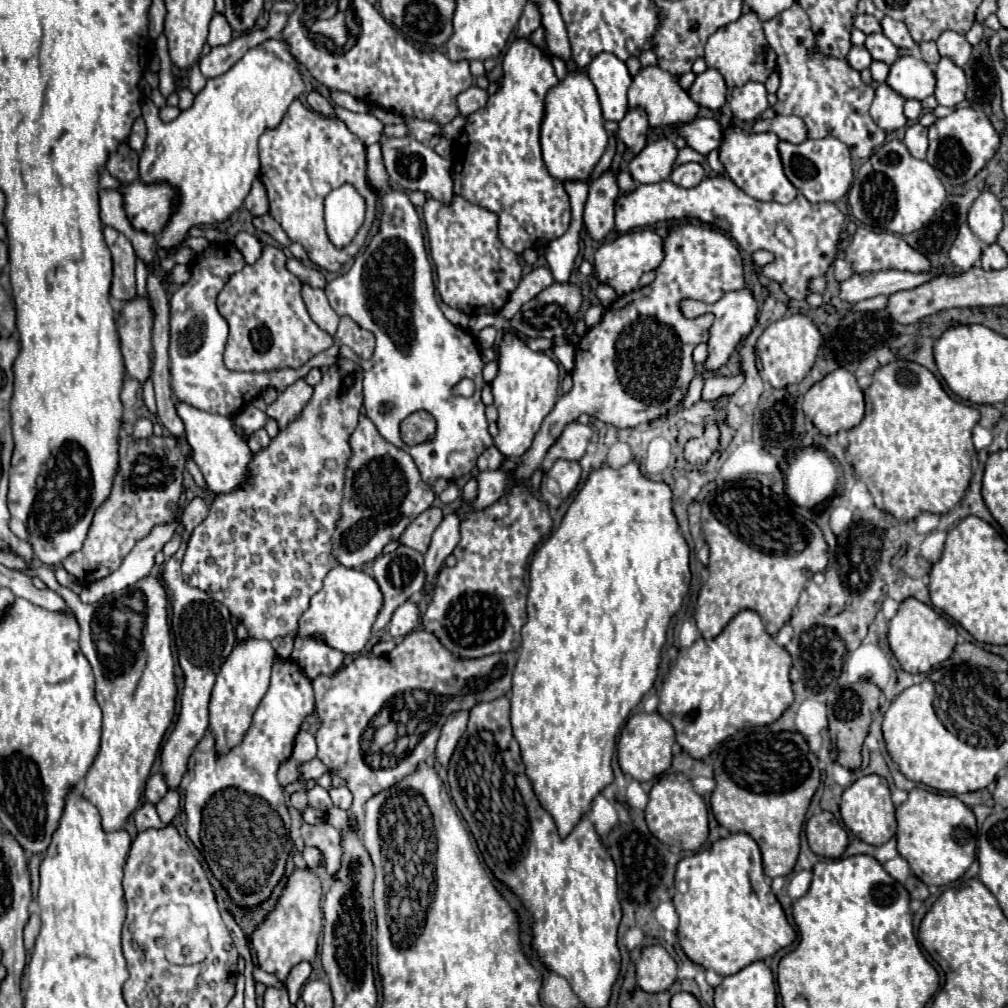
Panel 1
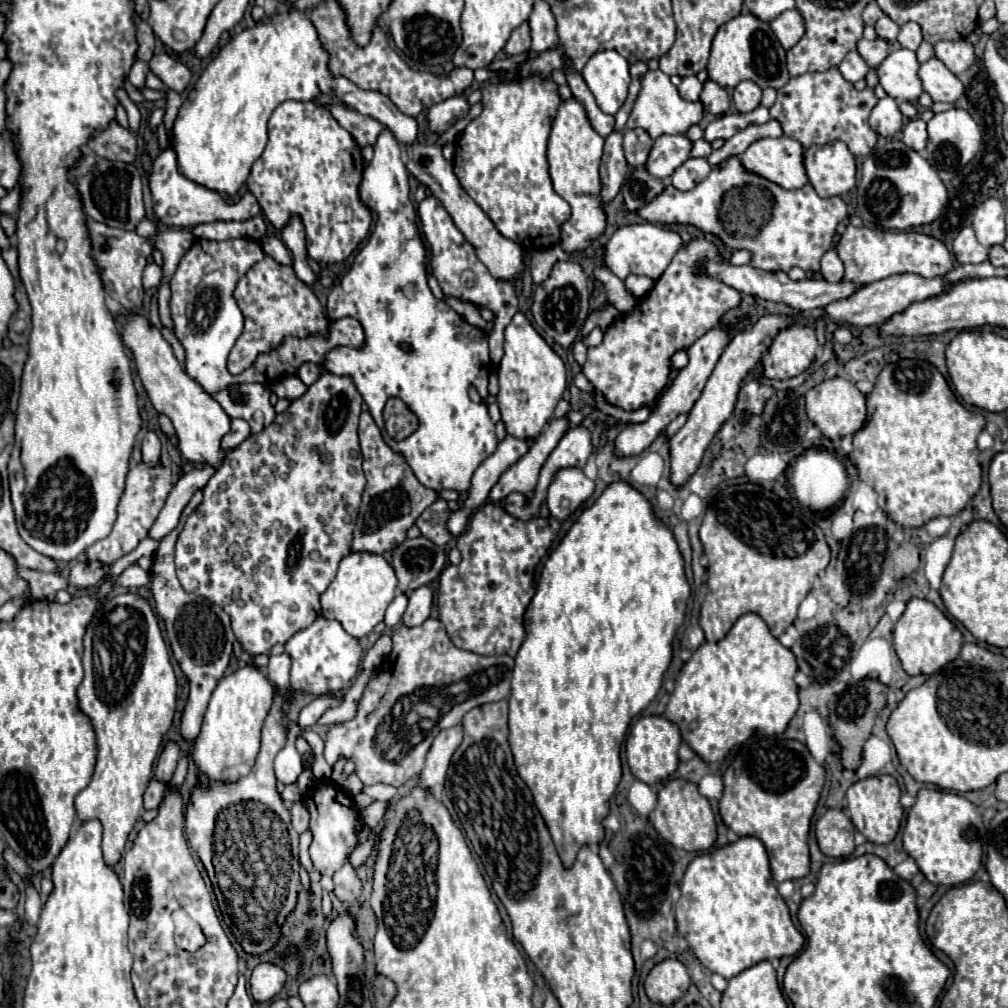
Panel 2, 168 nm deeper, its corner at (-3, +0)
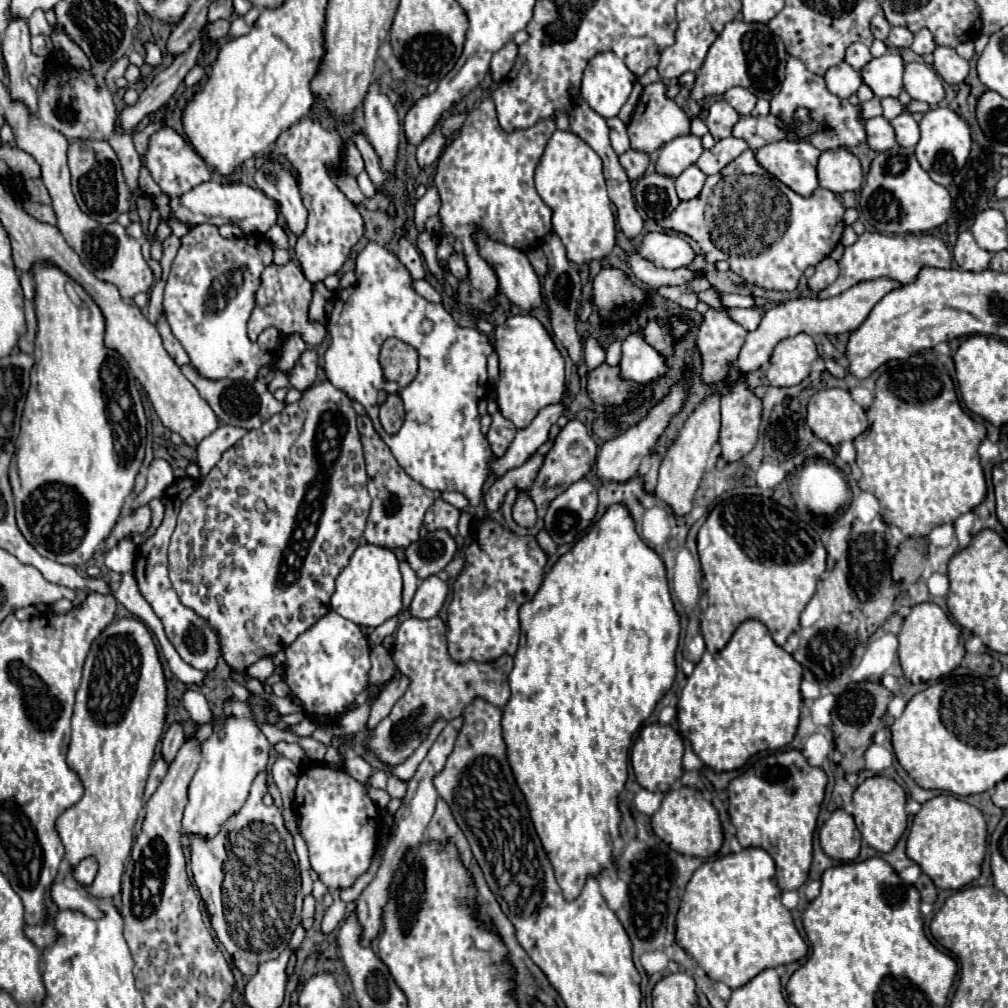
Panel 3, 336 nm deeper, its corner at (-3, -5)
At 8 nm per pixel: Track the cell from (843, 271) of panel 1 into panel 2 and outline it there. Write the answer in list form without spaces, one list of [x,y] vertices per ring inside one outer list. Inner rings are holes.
[[[831,248],[823,254],[819,272],[821,272],[823,280],[827,280],[827,282],[839,282],[843,278],[843,262],[839,260],[835,248]]]

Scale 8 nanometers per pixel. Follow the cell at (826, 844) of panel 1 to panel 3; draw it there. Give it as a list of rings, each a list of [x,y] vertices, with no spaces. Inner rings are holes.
[[[837,809],[821,827],[819,843],[829,857],[847,863],[859,855],[861,833],[857,831],[853,817],[843,809]]]

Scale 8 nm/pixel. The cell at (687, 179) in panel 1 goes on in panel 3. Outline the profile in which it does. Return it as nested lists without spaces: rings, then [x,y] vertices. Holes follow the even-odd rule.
[[[697,165],[687,167],[687,169],[675,179],[675,187],[677,187],[679,199],[687,201],[687,199],[697,197],[697,195],[701,193],[703,185],[705,185],[705,179],[707,179],[707,175],[705,175]]]

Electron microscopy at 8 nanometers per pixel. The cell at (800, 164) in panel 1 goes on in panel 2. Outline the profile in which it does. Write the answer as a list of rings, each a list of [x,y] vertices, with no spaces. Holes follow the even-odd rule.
[[[845,142],[807,148],[805,168],[811,186],[821,198],[841,196],[855,188],[855,156]]]

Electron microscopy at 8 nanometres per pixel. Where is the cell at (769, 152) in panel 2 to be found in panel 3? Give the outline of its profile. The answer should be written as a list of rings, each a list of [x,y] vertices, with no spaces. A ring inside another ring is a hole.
[[[777,141],[755,149],[757,163],[795,193],[809,197],[817,187],[817,159],[821,151],[811,143]]]

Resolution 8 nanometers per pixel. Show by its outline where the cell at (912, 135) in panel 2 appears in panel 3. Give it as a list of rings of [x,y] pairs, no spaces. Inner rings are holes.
[[[901,113],[891,121],[895,127],[895,137],[901,147],[915,147],[919,143],[919,125],[909,113]]]

